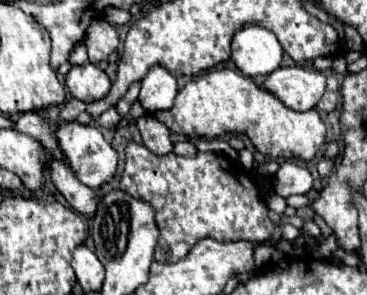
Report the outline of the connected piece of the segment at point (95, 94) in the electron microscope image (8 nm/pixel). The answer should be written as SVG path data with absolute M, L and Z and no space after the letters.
M84 63L84 65L74 65L68 71L66 87L72 93L72 97L84 103L92 103L102 99L110 91L110 79L100 67Z

